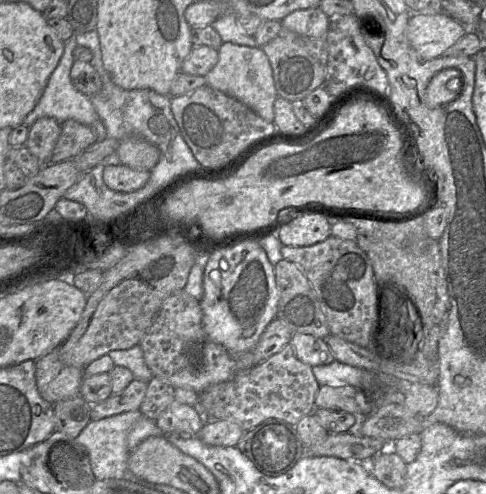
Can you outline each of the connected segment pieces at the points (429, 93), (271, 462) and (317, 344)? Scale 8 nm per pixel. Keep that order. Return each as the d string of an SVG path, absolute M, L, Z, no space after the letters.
M444 69L436 73L425 90L425 104L429 108L443 106L461 93L463 75L458 69Z
M267 419L245 431L236 445L255 467L267 476L279 476L305 456L305 446L299 439L295 425L279 419Z
M294 333L289 344L296 357L311 367L330 364L335 360L326 341L310 334Z

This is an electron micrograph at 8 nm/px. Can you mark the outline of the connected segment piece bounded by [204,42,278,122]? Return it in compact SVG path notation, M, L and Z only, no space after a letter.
M222 43L218 49L218 62L204 77L206 85L243 103L264 120L273 122L274 102L278 95L270 62L261 47Z

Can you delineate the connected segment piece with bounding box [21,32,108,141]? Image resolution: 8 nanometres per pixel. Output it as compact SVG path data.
M73 32L73 37L64 43L64 52L57 67L52 72L42 96L35 108L26 116L21 125L30 127L38 119L44 117L52 118L58 123L63 123L66 120L74 120L78 123L89 126L95 132L97 141L102 141L108 136L107 133L105 133L104 126L91 103L90 97L77 91L71 82L70 71L74 62L72 54L77 45Z

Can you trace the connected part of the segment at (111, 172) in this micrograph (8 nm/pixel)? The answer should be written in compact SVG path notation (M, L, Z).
M119 164L105 166L102 177L105 185L113 191L133 192L147 183L150 173Z

